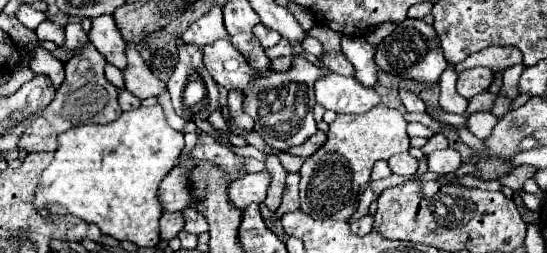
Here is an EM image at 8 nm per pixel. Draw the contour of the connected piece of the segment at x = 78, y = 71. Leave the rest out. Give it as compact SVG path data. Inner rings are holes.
M86 42L78 50L80 56L74 56L72 60L66 62L66 78L56 92L56 100L52 100L52 104L48 104L48 108L44 108L40 116L26 126L26 130L18 140L18 150L26 150L28 154L52 152L56 150L56 134L80 124L92 124L92 122L106 124L122 114L116 88L108 84L104 78L104 64L106 64L104 56L100 56L100 52L96 52L96 48L92 48L90 42ZM84 86L102 86L102 88L84 88Z

